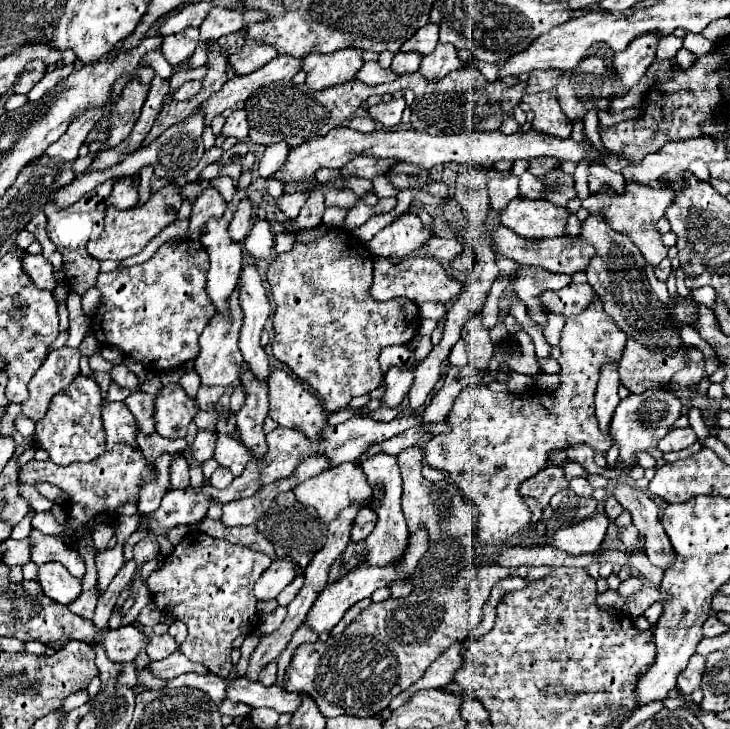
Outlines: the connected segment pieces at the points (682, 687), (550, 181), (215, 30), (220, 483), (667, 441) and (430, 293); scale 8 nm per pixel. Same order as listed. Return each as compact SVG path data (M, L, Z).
M692 655L688 661L688 667L678 675L678 691L688 695L694 689L698 689L700 679L702 679L702 671L704 671L704 657Z
M558 161L558 165L546 173L546 201L566 207L566 203L574 197L576 197L574 177L564 173L560 169L560 161Z
M212 7L200 25L200 41L218 39L222 35L236 33L238 29L246 27L252 21L264 21L264 13L252 9L230 11L222 7Z
M218 467L218 469L212 473L212 477L210 477L210 485L216 487L216 489L226 489L226 487L232 483L232 479L234 479L234 475L232 475L228 469Z
M688 427L688 429L672 429L664 439L660 439L658 449L660 451L678 451L678 449L686 449L696 441L696 433Z
M376 257L373 263L372 287L370 297L374 301L388 301L394 297L408 297L416 303L422 301L442 301L448 303L454 299L462 289L462 283L446 273L446 269L432 257L420 257L420 259L404 259L400 263L389 265L386 257Z

